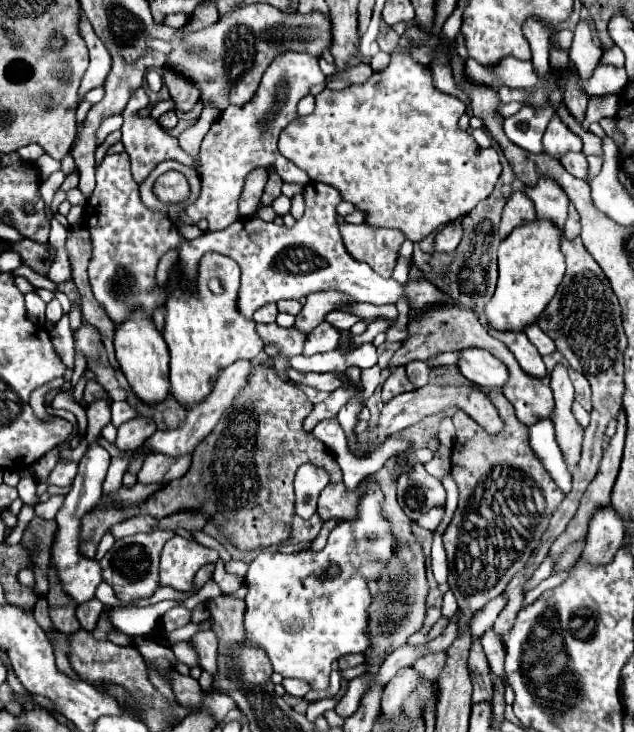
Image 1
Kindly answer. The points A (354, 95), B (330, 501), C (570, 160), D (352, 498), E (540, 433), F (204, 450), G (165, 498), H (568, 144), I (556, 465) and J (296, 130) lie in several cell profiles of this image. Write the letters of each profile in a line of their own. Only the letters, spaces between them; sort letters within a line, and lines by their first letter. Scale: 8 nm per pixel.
A J
B D
C
E I
F G
H

